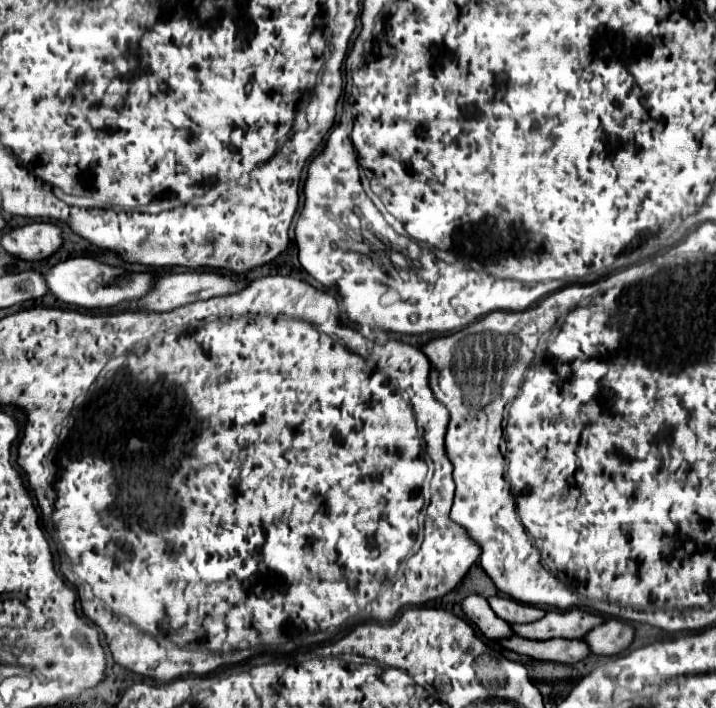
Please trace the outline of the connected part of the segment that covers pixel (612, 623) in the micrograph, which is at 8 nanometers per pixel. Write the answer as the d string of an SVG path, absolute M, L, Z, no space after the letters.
M607 619L603 625L591 629L585 635L585 641L591 647L591 653L597 655L617 655L625 651L635 637L635 627L621 619Z

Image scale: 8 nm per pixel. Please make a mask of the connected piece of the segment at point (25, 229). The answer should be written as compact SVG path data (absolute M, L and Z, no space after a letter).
M29 223L3 233L1 245L19 259L41 261L61 249L63 235L53 223Z

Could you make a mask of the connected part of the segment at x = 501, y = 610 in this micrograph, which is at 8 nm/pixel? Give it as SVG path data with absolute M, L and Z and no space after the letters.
M505 595L491 597L489 605L507 623L533 623L545 615L543 609L539 609L535 605L523 605L521 601L515 601L515 599L505 597Z

